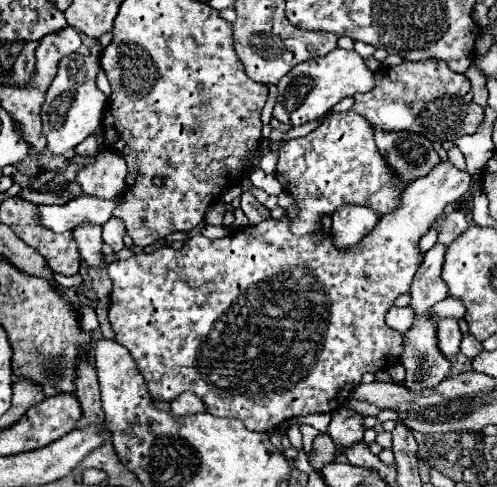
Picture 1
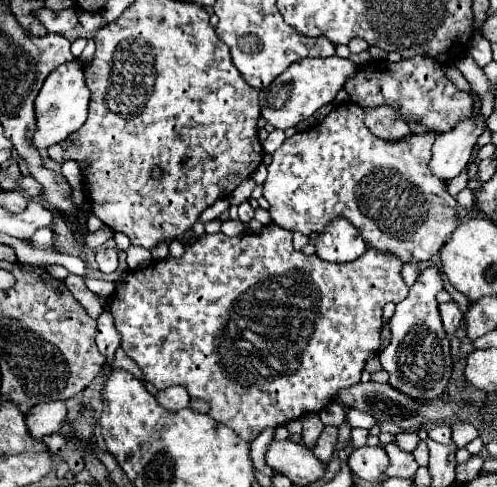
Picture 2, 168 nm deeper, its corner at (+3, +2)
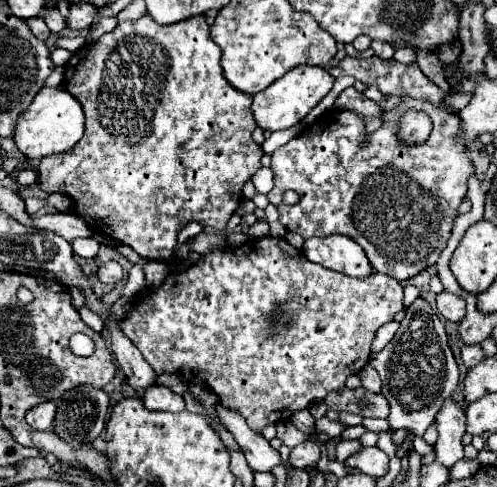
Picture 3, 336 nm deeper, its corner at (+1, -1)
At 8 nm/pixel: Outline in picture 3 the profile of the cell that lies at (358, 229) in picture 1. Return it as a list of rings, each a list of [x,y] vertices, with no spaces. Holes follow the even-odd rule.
[[[334,234],[326,238],[308,238],[302,252],[310,262],[352,278],[368,278],[374,272],[364,250],[348,236]]]

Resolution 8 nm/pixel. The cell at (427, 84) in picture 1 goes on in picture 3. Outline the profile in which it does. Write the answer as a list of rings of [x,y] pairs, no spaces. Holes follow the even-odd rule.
[[[346,56],[338,66],[330,68],[330,74],[332,74],[334,78],[348,74],[348,76],[352,76],[352,78],[356,78],[356,80],[368,84],[368,86],[378,86],[382,94],[420,98],[420,100],[432,102],[432,104],[438,106],[438,108],[446,108],[446,106],[442,104],[442,100],[444,100],[448,94],[442,92],[432,80],[428,80],[428,78],[422,74],[422,70],[418,68],[418,64],[400,64],[400,62],[396,62],[394,58],[382,60],[382,58],[378,58],[378,56],[370,56],[370,58],[352,58],[352,56]]]

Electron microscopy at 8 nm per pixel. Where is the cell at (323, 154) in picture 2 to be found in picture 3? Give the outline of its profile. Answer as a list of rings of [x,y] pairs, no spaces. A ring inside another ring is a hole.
[[[402,98],[400,110],[418,108],[424,110],[432,118],[432,134],[422,146],[402,146],[394,138],[398,108],[384,110],[382,126],[368,136],[368,144],[362,144],[364,138],[364,120],[360,120],[354,112],[348,110],[332,110],[324,118],[318,118],[310,126],[302,130],[294,140],[280,146],[272,154],[272,172],[274,172],[274,188],[268,192],[270,204],[278,208],[280,222],[290,230],[300,234],[302,238],[310,236],[330,236],[344,234],[358,242],[372,268],[382,272],[398,282],[408,280],[422,270],[436,264],[446,242],[450,238],[450,230],[454,224],[456,208],[466,196],[468,178],[474,172],[472,158],[468,148],[460,144],[456,138],[460,136],[460,118],[452,112],[446,112],[430,102],[414,98]],[[294,190],[300,200],[296,204],[284,204],[284,192]]]

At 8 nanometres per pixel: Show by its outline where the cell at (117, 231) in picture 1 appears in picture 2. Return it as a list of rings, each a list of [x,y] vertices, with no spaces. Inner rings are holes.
[[[106,249],[106,251],[98,251],[96,253],[96,261],[98,261],[98,269],[102,273],[112,273],[118,267],[118,255],[116,249]]]

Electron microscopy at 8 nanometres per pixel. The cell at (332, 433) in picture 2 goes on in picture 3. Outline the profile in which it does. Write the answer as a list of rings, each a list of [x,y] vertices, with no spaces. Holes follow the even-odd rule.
[[[306,440],[306,442],[302,442],[302,444],[298,444],[296,448],[290,450],[288,466],[292,466],[292,468],[306,468],[310,464],[316,464],[318,460],[320,460],[318,444]]]

